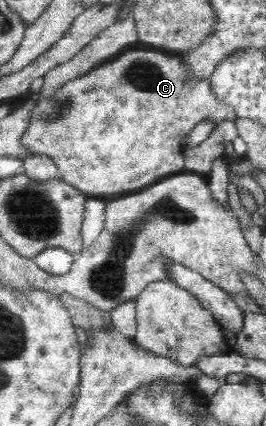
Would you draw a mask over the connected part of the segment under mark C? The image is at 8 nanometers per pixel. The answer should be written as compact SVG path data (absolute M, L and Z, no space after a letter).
M135 49L134 51L122 52L121 55L113 58L107 63L98 65L96 68L90 69L90 72L84 73L82 76L76 77L71 81L63 84L50 98L41 96L30 111L29 125L20 137L20 144L24 145L26 151L31 151L31 155L45 155L53 158L55 164L59 168L59 178L63 182L69 182L69 185L81 191L83 194L91 198L99 199L115 199L121 198L125 194L142 190L144 187L157 182L161 178L165 178L170 174L177 174L184 170L183 152L185 147L182 146L182 139L189 135L189 132L204 119L213 120L217 123L223 120L236 121L237 117L233 108L227 105L223 100L211 91L210 80L194 79L193 71L186 67L186 61L180 59L180 56L169 57L167 53L160 51L143 51L143 49Z

